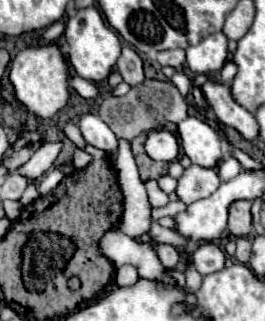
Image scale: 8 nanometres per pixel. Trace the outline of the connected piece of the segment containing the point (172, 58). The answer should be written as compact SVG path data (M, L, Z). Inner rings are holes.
M172 49L172 51L160 51L158 53L158 61L160 65L172 65L176 69L182 69L184 61L186 61L186 53L184 49Z

